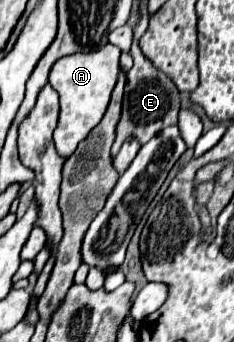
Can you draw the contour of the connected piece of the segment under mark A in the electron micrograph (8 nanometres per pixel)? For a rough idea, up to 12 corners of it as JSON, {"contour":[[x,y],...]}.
{"contour":[[120,48],[62,56],[54,144],[70,158],[102,120]]}

